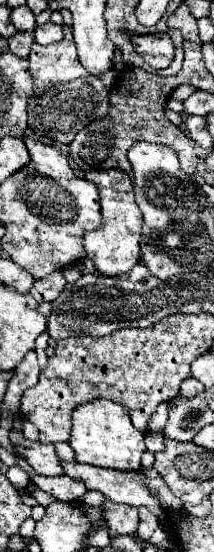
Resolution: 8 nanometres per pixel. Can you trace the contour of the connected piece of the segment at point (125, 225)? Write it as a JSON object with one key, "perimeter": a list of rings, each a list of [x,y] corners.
{"perimeter":[[[119,168],[111,170],[93,170],[85,174],[85,180],[93,182],[99,188],[101,196],[101,214],[103,222],[97,230],[85,234],[85,252],[87,258],[95,262],[95,268],[103,276],[123,274],[125,270],[131,270],[139,260],[139,238],[141,238],[141,210],[135,204],[133,198],[133,184],[127,172]]]}

